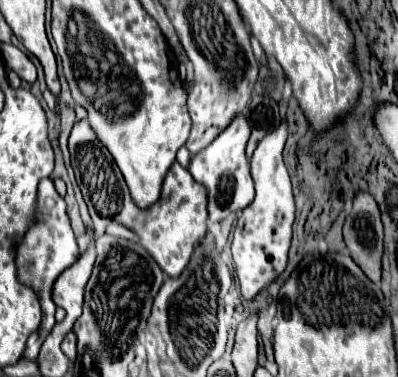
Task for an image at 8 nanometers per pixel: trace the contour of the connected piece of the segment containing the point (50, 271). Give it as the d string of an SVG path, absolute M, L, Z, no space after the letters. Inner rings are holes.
M44 178L38 186L38 220L36 224L28 230L26 238L22 240L22 244L18 246L18 256L16 256L16 264L18 264L18 278L22 278L24 284L34 286L34 290L40 294L40 302L42 302L42 322L40 322L40 330L34 332L28 338L26 344L26 352L24 358L26 360L34 360L40 352L42 342L46 340L46 336L52 332L54 328L54 312L56 306L52 302L52 284L56 282L56 278L66 270L66 266L72 266L80 256L80 248L76 244L76 236L70 228L70 220L66 214L66 202L64 198L56 192L54 182L50 178Z

